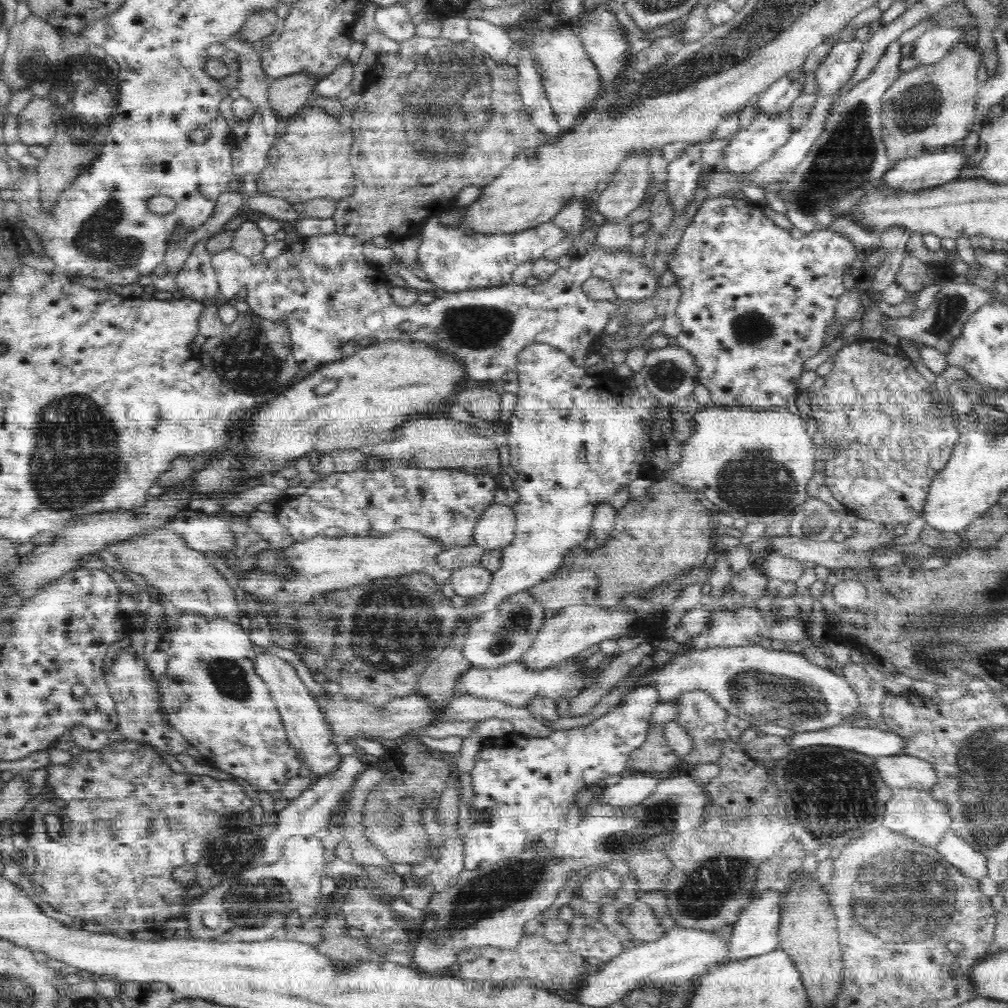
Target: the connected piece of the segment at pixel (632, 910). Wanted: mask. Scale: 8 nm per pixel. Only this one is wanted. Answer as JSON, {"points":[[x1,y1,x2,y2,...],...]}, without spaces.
{"points":[[642,901,626,903,620,910,617,920,622,922,628,928,628,932,634,936,634,943,654,942,668,932,662,928,650,905]]}

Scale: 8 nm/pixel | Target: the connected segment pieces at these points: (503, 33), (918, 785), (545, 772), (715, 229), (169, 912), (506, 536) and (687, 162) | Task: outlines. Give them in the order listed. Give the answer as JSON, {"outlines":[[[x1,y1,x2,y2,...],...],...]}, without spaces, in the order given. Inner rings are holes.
{"outlines":[[[470,18,469,42,476,48,483,50,497,64,504,64,512,52,512,37,507,27,500,27,489,21]],[[906,753,872,757,886,785,892,790,928,791,935,786,937,776,932,764]],[[653,684,640,686,628,694,623,703,613,707,605,716,594,720,588,726,554,731,546,738,512,733,510,738,519,738,518,744,511,740,506,744,482,747,475,756,474,768,471,770,472,789,476,800,474,808,480,812,480,816,474,820,474,826,466,830,465,837,461,838,464,845,464,868,478,870,515,857,526,848,539,845,538,838,546,830,563,830,566,814,575,804,574,798,580,790,591,788,608,776,622,776,628,772,629,756,644,744,650,728,650,716,660,699,659,691]],[[708,197,702,202,700,209,692,216,691,222,685,229,682,241,671,255,670,262,666,263,668,269,675,274,676,284,682,289,682,298,675,313,681,321,682,330,676,336,676,344,691,354,697,368,699,382,709,390,711,400,716,407,748,407,758,411,785,409,792,395,801,390,800,376,804,372,804,362,823,348,823,338,834,318,837,300,845,291,842,285,844,273,855,271,866,251,859,249,850,239,838,233,832,233,829,229,816,230,801,240,795,240,788,231,769,220,762,208,733,197]],[[133,740,114,742,102,750,83,750,67,765,50,762,45,767,48,785,42,794,54,794,56,801,42,801,26,824,28,846,35,850,36,869,31,884,42,902,72,916,79,925,92,920,111,930,158,933,168,920,183,918,180,914,187,908,188,889,174,881,171,874,186,864,184,843,220,828,224,815,249,811,258,804,235,781,172,771,160,752,146,744],[50,814,61,818,59,838,48,836,44,818]],[[492,503,480,516,472,542,482,551,503,548,515,537,517,520,512,506]],[[686,142,686,150,680,158,672,160,668,166,668,199,674,213,685,212,688,204,695,198,698,178,701,176,700,142]]]}

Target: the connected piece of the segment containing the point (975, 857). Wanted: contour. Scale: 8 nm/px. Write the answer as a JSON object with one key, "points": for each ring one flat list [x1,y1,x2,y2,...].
{"points":[[951,828,940,838,936,849,944,860,954,864,964,875,976,879,987,875,987,858]]}

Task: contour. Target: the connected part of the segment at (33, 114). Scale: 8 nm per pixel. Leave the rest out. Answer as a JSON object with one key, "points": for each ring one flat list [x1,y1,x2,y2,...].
{"points":[[32,98,15,117,20,124,18,141,23,144,48,146,56,138,56,121,53,120,50,99]]}

